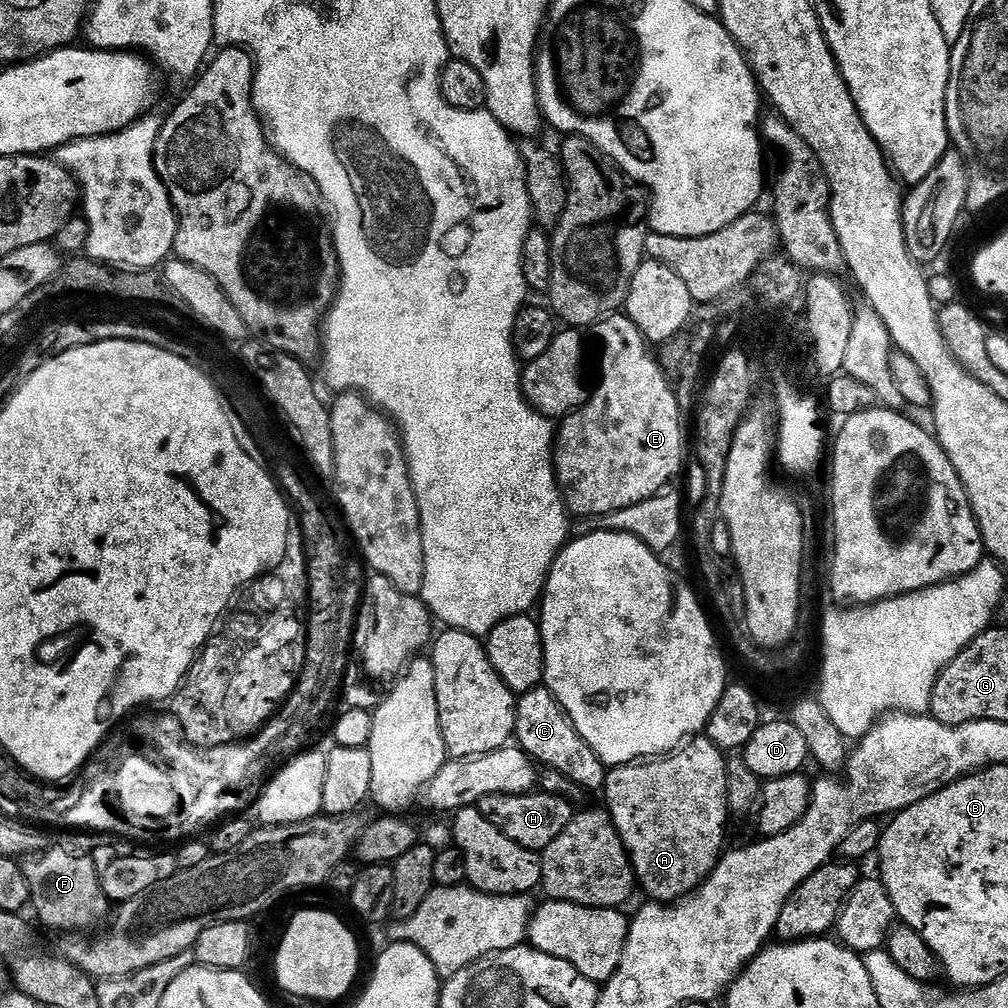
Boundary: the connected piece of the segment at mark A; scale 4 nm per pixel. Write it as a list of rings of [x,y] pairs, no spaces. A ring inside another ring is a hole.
[[[701,734],[676,749],[675,752],[653,758],[647,762],[637,762],[635,764],[621,764],[613,767],[608,773],[606,782],[602,789],[602,797],[608,805],[606,811],[611,816],[614,826],[618,830],[618,834],[624,843],[624,849],[627,850],[629,858],[632,859],[632,871],[636,873],[636,883],[648,895],[647,899],[652,902],[675,902],[688,896],[696,891],[701,884],[707,880],[709,874],[716,869],[716,865],[720,862],[720,857],[725,851],[724,831],[728,828],[728,816],[730,817],[730,809],[728,806],[728,787],[726,786],[726,774],[728,773],[728,762],[725,753],[720,751],[718,746],[714,746],[714,742],[708,740],[707,735]]]

